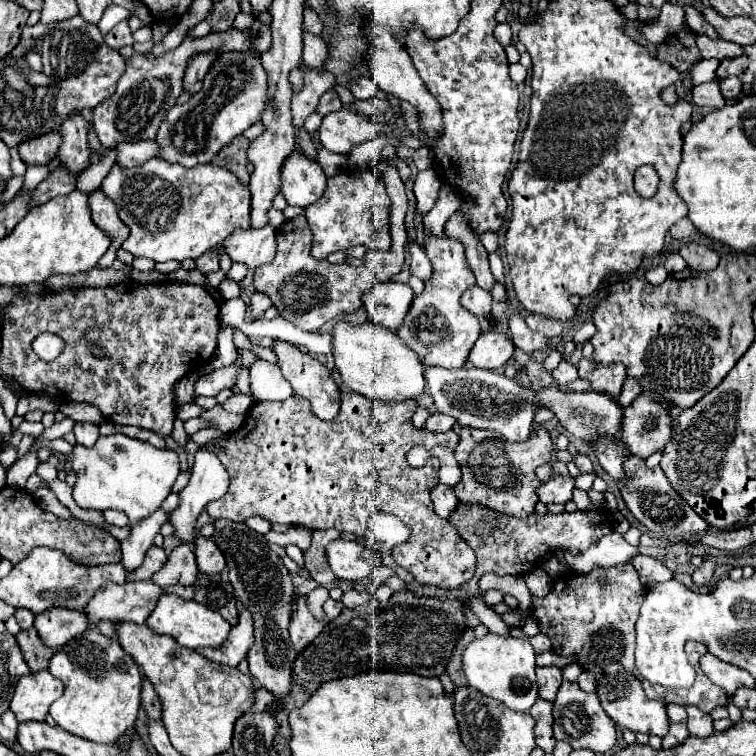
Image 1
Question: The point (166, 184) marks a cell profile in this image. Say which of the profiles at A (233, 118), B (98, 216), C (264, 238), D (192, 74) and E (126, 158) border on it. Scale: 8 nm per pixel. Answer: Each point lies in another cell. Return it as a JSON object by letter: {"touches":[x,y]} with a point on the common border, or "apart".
{"A":{"touches":[182,164]},"B":{"touches":[117,214]},"C":{"touches":[232,232]},"D":"apart","E":{"touches":[136,165]}}

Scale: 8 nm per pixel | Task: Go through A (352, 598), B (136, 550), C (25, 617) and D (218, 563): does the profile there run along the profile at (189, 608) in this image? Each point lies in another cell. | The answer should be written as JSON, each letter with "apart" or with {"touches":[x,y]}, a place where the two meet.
{"A":"apart","B":"apart","C":"apart","D":"apart"}

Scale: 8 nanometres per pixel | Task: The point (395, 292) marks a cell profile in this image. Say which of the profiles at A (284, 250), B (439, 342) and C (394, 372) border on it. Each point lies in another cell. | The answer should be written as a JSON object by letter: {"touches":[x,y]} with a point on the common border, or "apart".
{"A":{"touches":[365,291]},"B":{"touches":[406,314]},"C":{"touches":[382,325]}}

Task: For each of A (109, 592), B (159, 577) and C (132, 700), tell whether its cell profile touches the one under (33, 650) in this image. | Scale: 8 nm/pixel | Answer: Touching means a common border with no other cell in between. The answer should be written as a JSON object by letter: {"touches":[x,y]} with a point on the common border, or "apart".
{"A":"apart","B":"apart","C":{"touches":[50,658]}}

